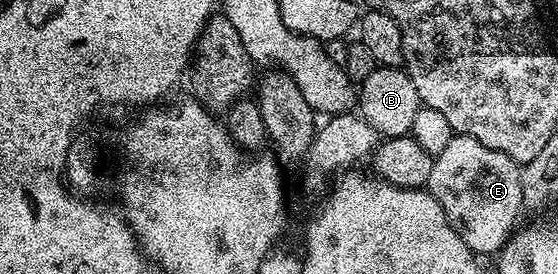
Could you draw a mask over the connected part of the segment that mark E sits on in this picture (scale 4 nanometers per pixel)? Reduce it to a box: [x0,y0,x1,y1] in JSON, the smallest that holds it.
[427,134,526,256]

